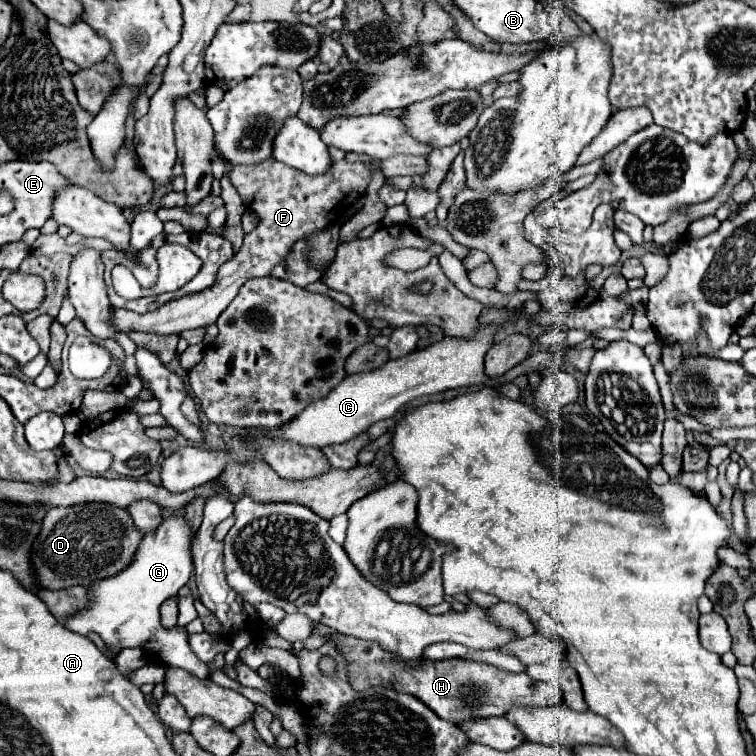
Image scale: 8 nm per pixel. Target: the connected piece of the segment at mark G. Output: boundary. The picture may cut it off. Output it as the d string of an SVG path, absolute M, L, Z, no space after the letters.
M168 517L162 521L162 525L154 531L154 533L148 533L144 535L142 543L140 543L140 549L136 553L136 561L132 561L132 565L128 565L128 569L124 569L122 573L114 575L114 577L106 577L106 581L96 581L92 587L90 587L90 605L84 613L76 613L72 617L66 619L66 627L70 631L76 631L80 635L86 635L90 631L98 633L104 643L112 649L112 651L120 651L124 647L142 647L144 651L148 653L162 653L162 661L166 665L174 665L174 667L180 667L180 669L186 669L186 671L192 671L192 673L208 673L208 665L202 663L188 647L188 633L182 629L182 627L174 627L170 631L162 629L160 627L160 605L168 599L168 597L174 597L180 587L186 585L186 581L190 579L190 571L192 571L192 553L190 553L190 543L192 543L192 537L194 533L190 531L190 527L186 525L184 517Z

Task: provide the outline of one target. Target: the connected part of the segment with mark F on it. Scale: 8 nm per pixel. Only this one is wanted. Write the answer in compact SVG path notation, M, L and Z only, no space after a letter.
M268 159L260 161L256 165L236 165L228 171L232 185L236 187L238 195L246 203L250 211L256 213L258 225L254 231L244 235L244 243L238 253L230 261L226 261L220 267L220 275L216 283L200 293L192 293L188 297L172 299L164 307L154 309L152 313L132 313L124 309L112 309L112 327L118 331L130 333L130 331L142 331L142 333L156 333L156 335L170 335L170 333L182 333L186 329L206 327L208 323L214 323L224 307L230 305L230 301L236 297L240 285L248 277L264 277L268 275L284 257L288 255L288 249L304 237L310 237L312 233L328 227L334 223L346 205L352 205L358 201L372 179L372 173L380 171L380 161L372 159L372 167L356 161L338 161L328 169L328 173L308 177L306 173L300 173L296 169L290 169L288 165Z

